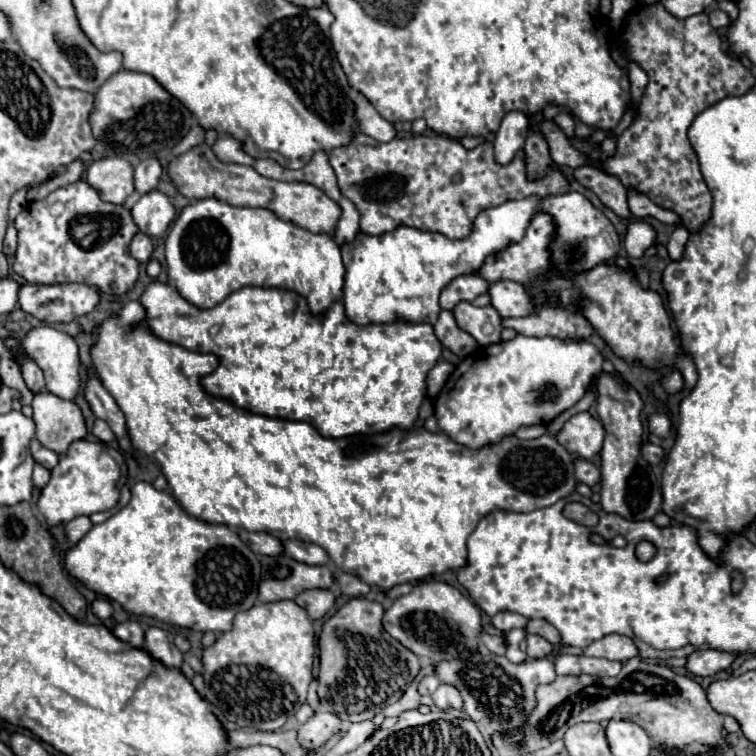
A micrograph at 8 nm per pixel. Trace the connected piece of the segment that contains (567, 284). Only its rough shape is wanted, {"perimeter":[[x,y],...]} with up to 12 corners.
{"perimeter":[[554,218],[476,274],[522,284],[538,308],[576,306],[616,356],[698,372],[662,296],[598,264],[566,278],[552,264]]}

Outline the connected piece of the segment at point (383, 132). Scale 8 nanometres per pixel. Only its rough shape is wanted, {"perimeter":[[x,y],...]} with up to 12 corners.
{"perimeter":[[366,96],[356,98],[358,130],[388,142],[396,136]]}

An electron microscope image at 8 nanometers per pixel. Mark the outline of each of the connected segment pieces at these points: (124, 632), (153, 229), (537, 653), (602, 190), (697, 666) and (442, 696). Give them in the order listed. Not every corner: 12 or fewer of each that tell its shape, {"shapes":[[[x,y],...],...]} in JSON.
{"shapes":[[[136,620],[114,628],[116,638],[134,648],[144,646],[144,630]],[[160,190],[132,208],[140,232],[162,236],[176,210]],[[526,636],[528,658],[546,658],[552,652],[544,638]],[[578,166],[576,180],[616,214],[628,212],[628,192],[596,166]],[[702,650],[688,656],[686,670],[714,676],[728,670],[736,654]],[[450,684],[432,694],[440,710],[462,710],[462,696]]]}

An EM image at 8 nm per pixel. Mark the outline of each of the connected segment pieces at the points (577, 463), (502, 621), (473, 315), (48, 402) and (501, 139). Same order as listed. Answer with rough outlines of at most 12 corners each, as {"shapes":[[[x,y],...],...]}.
{"shapes":[[[576,458],[574,476],[578,482],[594,486],[600,470],[592,462]],[[498,612],[492,618],[502,632],[524,628],[528,620],[514,612]],[[460,302],[458,326],[480,346],[500,342],[502,318],[492,306]],[[34,396],[38,442],[58,456],[86,438],[76,402]],[[512,110],[494,140],[498,164],[508,164],[524,148],[528,116]]]}

